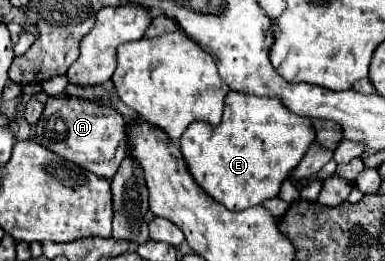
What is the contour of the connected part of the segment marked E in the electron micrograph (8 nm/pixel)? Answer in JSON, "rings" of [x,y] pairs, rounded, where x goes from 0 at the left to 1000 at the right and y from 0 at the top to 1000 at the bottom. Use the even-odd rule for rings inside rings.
{"rings":[[[595,352],[569,483],[491,475],[465,529],[465,567],[496,674],[553,766],[595,805],[636,805],[725,743],[730,697],[782,621],[813,536],[818,506],[803,460],[766,444],[719,375]]]}

